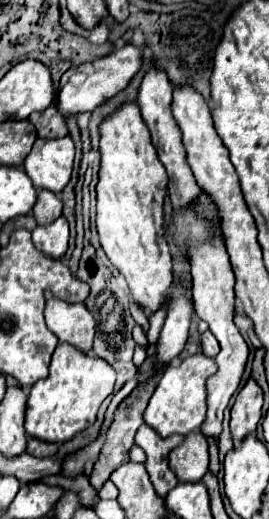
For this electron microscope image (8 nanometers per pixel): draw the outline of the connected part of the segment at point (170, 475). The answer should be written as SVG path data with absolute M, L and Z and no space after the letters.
M142 424L136 432L136 444L146 452L146 462L144 462L146 472L154 484L154 490L162 498L178 484L176 474L168 466L168 454L182 440L184 440L184 436L178 436L178 434L162 438L148 424Z

